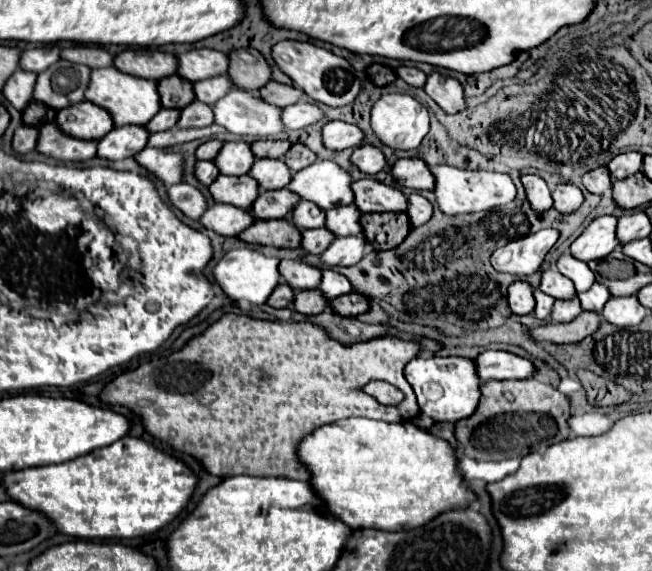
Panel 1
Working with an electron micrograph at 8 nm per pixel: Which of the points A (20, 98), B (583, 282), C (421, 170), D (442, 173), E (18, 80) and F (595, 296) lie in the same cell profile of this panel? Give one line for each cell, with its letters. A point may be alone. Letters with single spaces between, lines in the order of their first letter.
A E
B
C
D
F

